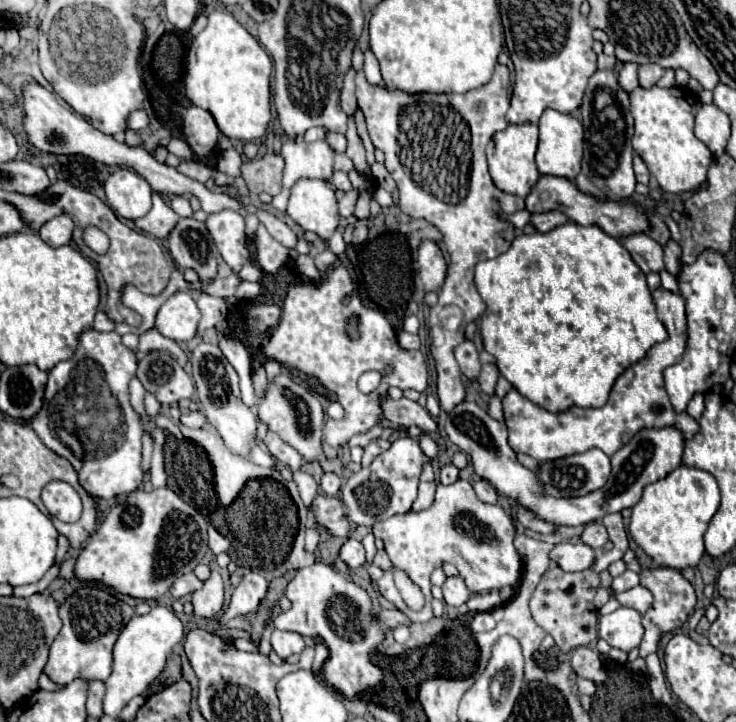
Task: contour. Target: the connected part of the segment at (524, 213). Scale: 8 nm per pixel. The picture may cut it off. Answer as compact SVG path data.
M526 209L516 212L513 215L499 215L501 219L507 220L513 223L513 226L518 229L523 229L527 223L530 222L531 213Z

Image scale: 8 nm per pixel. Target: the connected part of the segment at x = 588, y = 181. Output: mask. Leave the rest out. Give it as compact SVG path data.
M613 69L595 71L589 79L587 91L581 103L583 127L585 127L585 155L581 173L575 177L575 185L599 199L627 199L635 191L633 175L633 117L629 113L629 95L619 87L617 73Z

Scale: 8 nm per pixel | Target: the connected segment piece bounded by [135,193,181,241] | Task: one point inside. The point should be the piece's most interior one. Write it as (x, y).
(160, 221)

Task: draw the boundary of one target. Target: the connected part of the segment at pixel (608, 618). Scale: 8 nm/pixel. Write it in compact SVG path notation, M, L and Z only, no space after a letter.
M619 607L609 615L601 615L599 637L605 639L611 647L629 653L631 649L639 647L643 639L641 615L629 607Z

